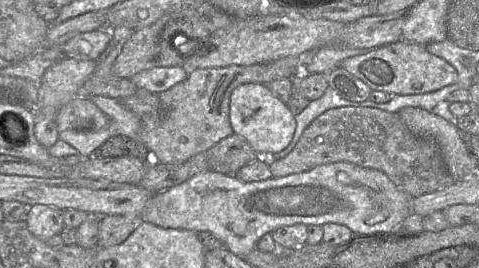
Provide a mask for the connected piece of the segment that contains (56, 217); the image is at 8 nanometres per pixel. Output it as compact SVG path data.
M44 204L31 206L26 223L29 231L44 241L60 235L65 227L62 210Z

